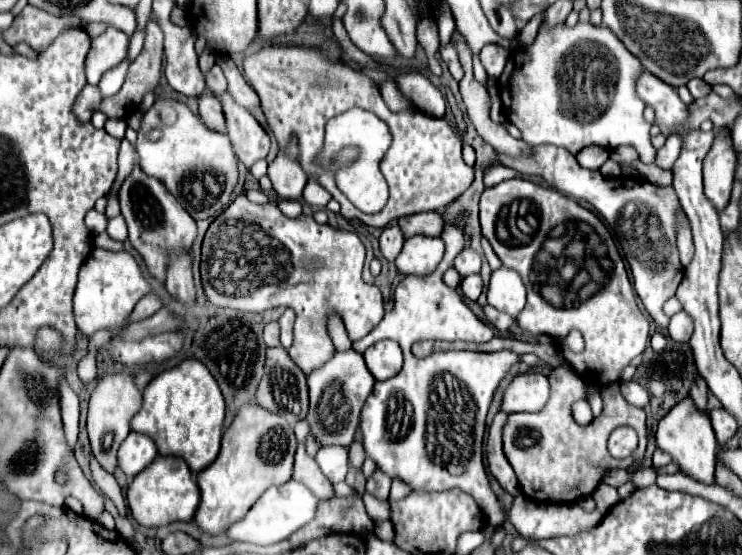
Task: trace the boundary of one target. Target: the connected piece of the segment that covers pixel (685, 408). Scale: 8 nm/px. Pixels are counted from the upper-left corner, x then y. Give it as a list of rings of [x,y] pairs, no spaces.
[[[687,396],[687,400],[681,400],[679,404],[675,404],[669,414],[665,418],[659,420],[659,428],[657,428],[657,448],[669,452],[673,456],[673,462],[677,462],[681,466],[681,472],[685,472],[687,476],[703,482],[703,484],[715,484],[715,464],[717,464],[717,438],[713,428],[711,428],[711,420],[705,412],[697,412],[695,404],[691,402],[691,398]]]

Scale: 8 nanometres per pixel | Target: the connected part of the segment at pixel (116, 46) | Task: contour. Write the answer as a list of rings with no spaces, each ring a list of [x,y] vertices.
[[[109,26],[101,36],[93,38],[85,62],[87,84],[97,86],[107,70],[115,68],[117,64],[121,64],[121,60],[125,60],[127,50],[129,50],[129,36],[113,26]]]

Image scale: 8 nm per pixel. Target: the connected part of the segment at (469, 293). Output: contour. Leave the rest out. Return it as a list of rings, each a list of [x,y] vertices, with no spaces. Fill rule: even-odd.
[[[471,274],[471,276],[461,280],[461,292],[463,292],[463,296],[467,300],[475,302],[479,298],[479,294],[481,294],[481,288],[483,288],[483,280],[481,280],[479,274]]]

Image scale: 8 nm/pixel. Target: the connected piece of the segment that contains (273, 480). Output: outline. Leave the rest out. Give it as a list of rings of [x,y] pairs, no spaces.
[[[255,402],[239,408],[231,426],[223,432],[217,460],[197,474],[201,504],[195,514],[195,524],[209,534],[223,534],[233,522],[245,516],[245,512],[269,486],[291,480],[295,448],[297,440],[293,428],[283,416],[265,412],[265,408]]]

